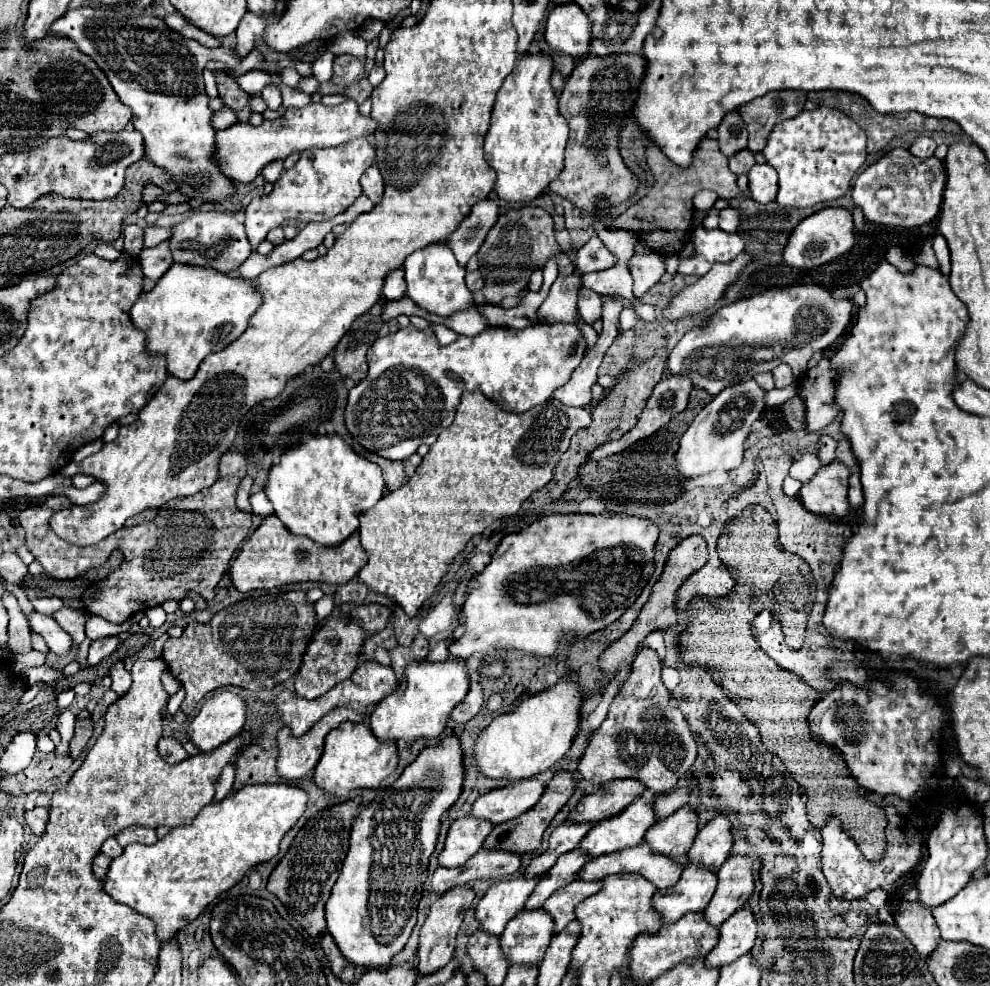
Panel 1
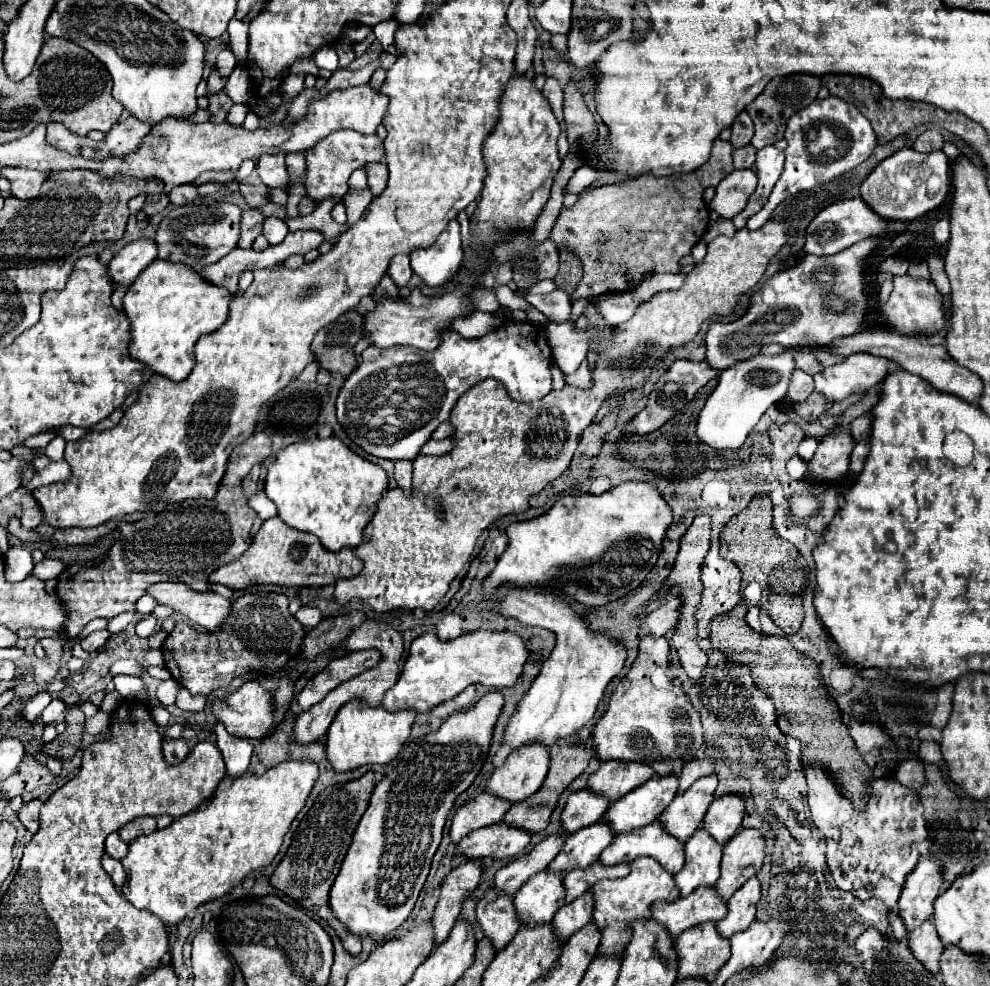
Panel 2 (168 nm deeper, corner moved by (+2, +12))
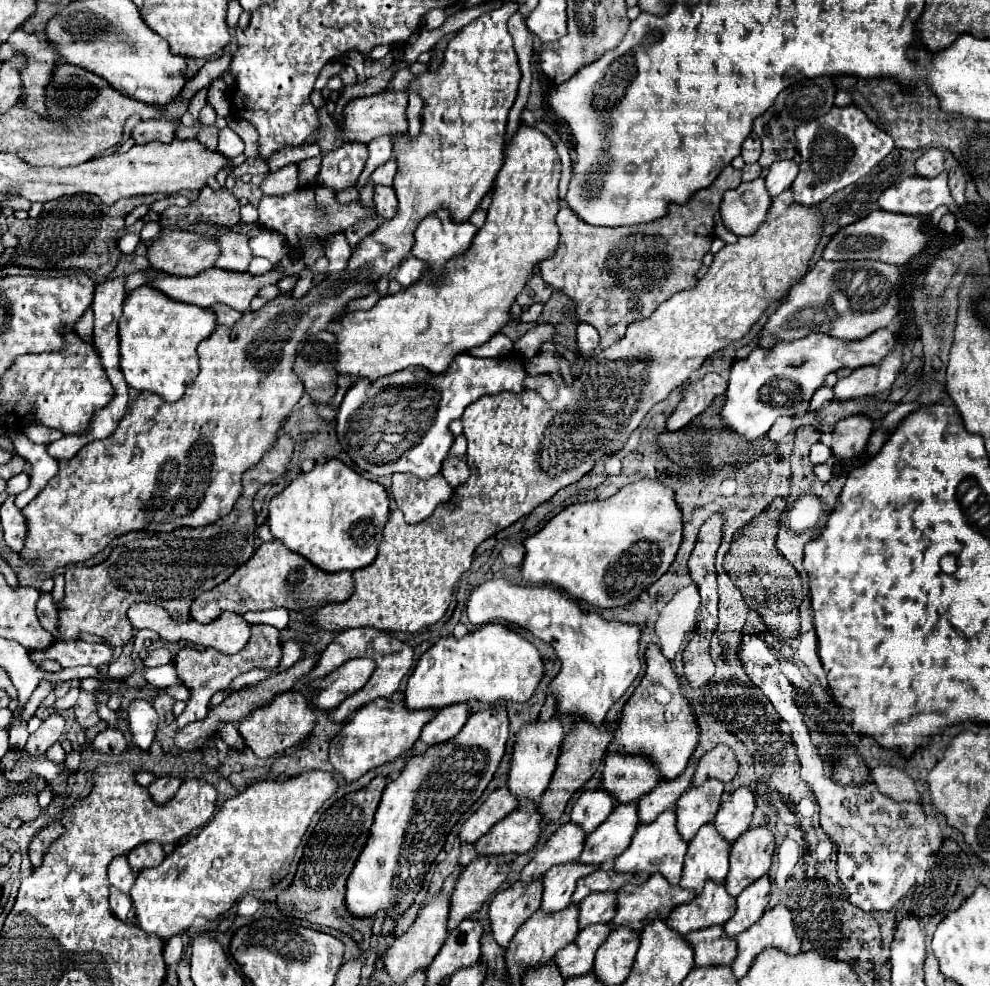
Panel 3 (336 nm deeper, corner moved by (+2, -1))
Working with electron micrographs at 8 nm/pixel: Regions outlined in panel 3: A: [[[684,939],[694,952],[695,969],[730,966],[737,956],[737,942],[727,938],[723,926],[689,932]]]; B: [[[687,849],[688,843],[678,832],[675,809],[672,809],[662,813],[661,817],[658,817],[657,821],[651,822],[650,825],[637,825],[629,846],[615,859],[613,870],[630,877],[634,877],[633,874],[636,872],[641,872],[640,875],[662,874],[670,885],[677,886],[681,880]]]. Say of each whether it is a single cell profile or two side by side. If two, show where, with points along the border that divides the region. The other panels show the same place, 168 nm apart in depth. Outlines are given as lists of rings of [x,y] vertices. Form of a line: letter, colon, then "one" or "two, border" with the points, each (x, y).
A: one
B: one

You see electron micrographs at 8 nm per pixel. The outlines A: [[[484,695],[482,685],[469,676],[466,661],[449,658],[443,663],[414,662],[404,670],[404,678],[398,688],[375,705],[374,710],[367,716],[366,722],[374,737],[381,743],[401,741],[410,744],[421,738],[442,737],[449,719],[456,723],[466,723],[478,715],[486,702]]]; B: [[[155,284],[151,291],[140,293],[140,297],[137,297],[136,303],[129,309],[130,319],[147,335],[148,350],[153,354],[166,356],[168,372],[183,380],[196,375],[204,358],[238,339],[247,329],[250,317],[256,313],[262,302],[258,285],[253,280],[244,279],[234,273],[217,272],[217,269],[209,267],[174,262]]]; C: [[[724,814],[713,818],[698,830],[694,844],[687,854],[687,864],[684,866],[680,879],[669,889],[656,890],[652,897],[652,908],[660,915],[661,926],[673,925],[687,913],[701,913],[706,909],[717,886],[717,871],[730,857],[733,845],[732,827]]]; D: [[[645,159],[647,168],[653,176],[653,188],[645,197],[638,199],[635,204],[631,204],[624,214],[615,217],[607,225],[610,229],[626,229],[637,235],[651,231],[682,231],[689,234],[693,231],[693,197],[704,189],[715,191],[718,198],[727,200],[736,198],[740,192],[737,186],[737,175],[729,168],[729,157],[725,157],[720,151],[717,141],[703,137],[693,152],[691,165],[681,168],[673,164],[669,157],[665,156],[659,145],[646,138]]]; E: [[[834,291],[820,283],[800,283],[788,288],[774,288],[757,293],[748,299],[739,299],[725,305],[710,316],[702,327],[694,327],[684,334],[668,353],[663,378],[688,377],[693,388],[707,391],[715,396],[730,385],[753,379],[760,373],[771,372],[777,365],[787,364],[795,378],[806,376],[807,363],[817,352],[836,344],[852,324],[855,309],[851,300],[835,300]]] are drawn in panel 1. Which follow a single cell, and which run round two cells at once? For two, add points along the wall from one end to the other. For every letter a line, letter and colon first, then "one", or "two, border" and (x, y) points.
A: two, border (470, 678), (468, 680), (468, 689), (463, 698), (451, 711), (450, 718)
B: one
C: two, border (687, 864), (702, 864), (716, 874)
D: one
E: one

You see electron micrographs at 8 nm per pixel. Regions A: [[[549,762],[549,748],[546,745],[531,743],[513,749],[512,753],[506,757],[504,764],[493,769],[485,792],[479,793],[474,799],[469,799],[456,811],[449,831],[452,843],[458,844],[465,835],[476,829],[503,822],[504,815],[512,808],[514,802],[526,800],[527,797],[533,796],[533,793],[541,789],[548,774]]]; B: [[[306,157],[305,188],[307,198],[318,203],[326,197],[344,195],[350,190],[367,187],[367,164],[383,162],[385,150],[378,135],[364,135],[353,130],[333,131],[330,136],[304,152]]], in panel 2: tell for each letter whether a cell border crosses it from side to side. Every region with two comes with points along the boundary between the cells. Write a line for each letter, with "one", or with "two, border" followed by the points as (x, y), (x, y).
A: two, border (485, 792), (509, 800), (512, 803)
B: two, border (366, 166), (358, 167), (349, 176), (349, 189)

